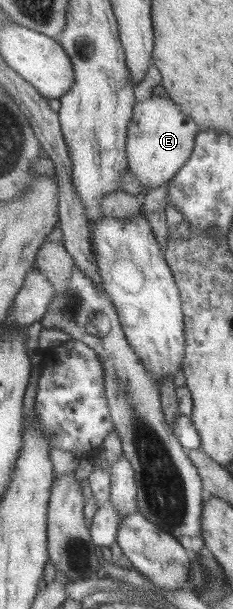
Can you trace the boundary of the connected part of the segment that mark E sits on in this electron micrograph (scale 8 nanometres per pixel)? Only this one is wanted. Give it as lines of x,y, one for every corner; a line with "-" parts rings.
151,95
137,101
127,132
128,170
138,186
147,190
163,186
183,168
195,148
199,127
190,116
183,114
170,97

